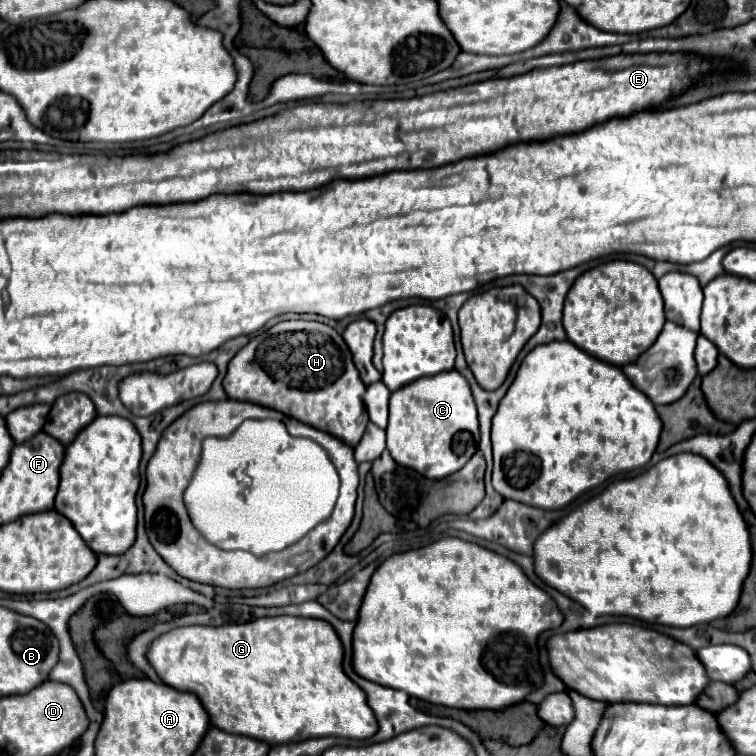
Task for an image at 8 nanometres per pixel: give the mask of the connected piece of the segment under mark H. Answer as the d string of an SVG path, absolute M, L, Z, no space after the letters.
M284 321L254 335L228 363L222 385L230 399L272 407L338 437L350 447L360 443L368 425L362 403L366 385L352 363L352 353L340 333L318 321Z

